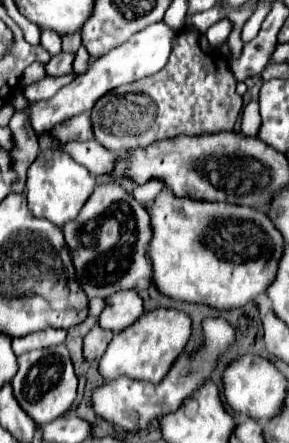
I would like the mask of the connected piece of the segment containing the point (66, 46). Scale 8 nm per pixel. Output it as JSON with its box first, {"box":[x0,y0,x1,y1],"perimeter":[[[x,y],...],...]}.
{"box":[62,30,82,52],"perimeter":[[[78,30],[76,34],[64,34],[62,36],[62,50],[66,52],[76,52],[78,48],[80,48],[80,44],[82,44],[82,32]]]}

